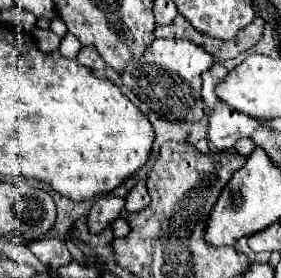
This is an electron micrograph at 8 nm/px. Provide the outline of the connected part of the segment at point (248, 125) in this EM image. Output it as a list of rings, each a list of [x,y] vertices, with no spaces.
[[[215,104],[215,108],[209,114],[207,138],[217,150],[229,150],[239,138],[251,136],[251,132],[257,126],[257,120],[241,112],[233,112],[233,108],[229,108],[227,104]]]

